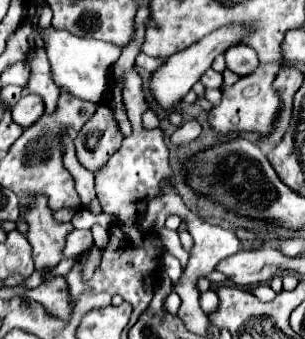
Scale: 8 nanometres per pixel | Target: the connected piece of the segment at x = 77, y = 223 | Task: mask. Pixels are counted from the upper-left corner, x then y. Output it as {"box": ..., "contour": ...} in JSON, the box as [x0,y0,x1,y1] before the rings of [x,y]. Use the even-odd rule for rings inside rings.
{"box":[71,209,116,229],"contour":[[[81,209],[75,216],[73,216],[73,220],[71,220],[71,224],[75,226],[75,228],[91,228],[93,224],[100,224],[104,228],[108,229],[109,226],[116,221],[116,217],[113,215],[100,213],[98,215],[91,214],[89,210]],[[107,216],[107,218],[105,218]]]}

